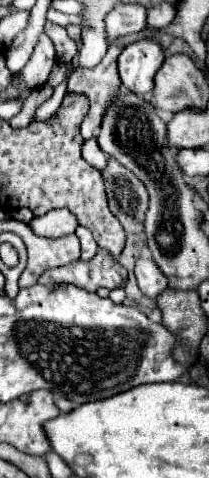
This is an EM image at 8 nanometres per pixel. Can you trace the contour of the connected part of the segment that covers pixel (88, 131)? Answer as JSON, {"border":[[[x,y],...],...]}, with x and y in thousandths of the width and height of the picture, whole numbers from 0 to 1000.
{"border":[[[541,86],[512,103],[493,128],[455,140],[455,149],[349,149],[321,169],[321,195],[378,195],[426,207],[426,232],[388,257],[397,291],[445,291],[464,282],[464,266],[483,266],[483,241],[502,215],[541,199],[560,199],[579,169],[560,149],[560,119],[589,107],[569,86]]]}

